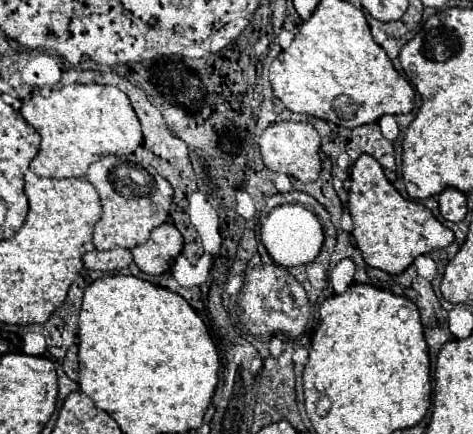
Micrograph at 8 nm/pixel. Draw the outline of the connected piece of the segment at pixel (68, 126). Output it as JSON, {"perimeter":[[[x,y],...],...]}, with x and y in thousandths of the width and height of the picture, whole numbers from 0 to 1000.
{"perimeter":[[[148,191],[101,210],[76,210],[42,251],[47,270],[89,311],[89,334],[63,394],[93,412],[182,412],[190,376],[211,357],[275,357],[300,334],[296,279],[275,228],[241,196]]]}

